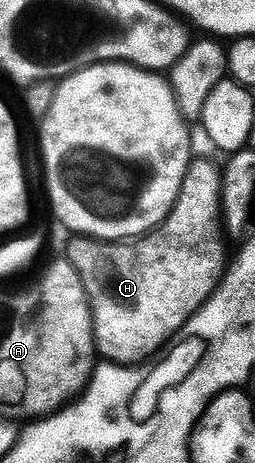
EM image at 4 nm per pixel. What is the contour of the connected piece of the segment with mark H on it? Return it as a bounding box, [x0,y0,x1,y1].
[65,160,229,367]

